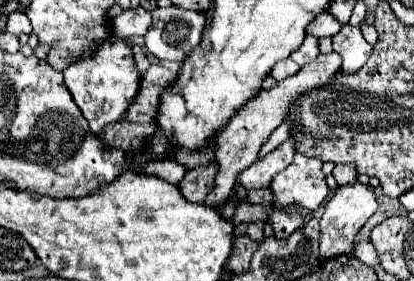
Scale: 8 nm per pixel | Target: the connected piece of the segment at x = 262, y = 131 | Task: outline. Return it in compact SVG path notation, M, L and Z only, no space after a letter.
M331 52L327 56L319 54L317 60L303 66L297 74L277 82L277 86L273 86L271 90L261 90L255 98L251 98L231 118L231 122L217 134L217 162L221 164L221 170L219 170L219 176L217 176L217 182L215 182L215 188L213 188L215 192L211 192L209 198L205 200L209 206L215 206L217 202L223 202L229 196L237 174L243 172L249 164L253 164L257 160L259 148L267 142L271 132L287 118L287 112L293 106L293 102L301 94L305 94L307 90L315 90L319 86L325 86L331 80L331 76L335 76L341 70L341 62L343 62L343 58L337 52Z

